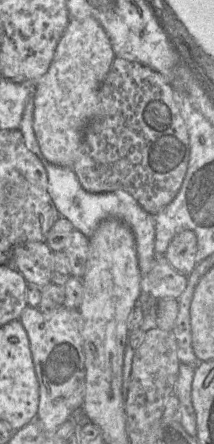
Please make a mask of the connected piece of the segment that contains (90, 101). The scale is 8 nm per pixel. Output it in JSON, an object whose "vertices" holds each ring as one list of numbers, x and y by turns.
{"vertices":[[96,19,69,20,48,71,34,84,33,129,48,162,73,166,84,130,100,113,99,89,114,58,109,37]]}

